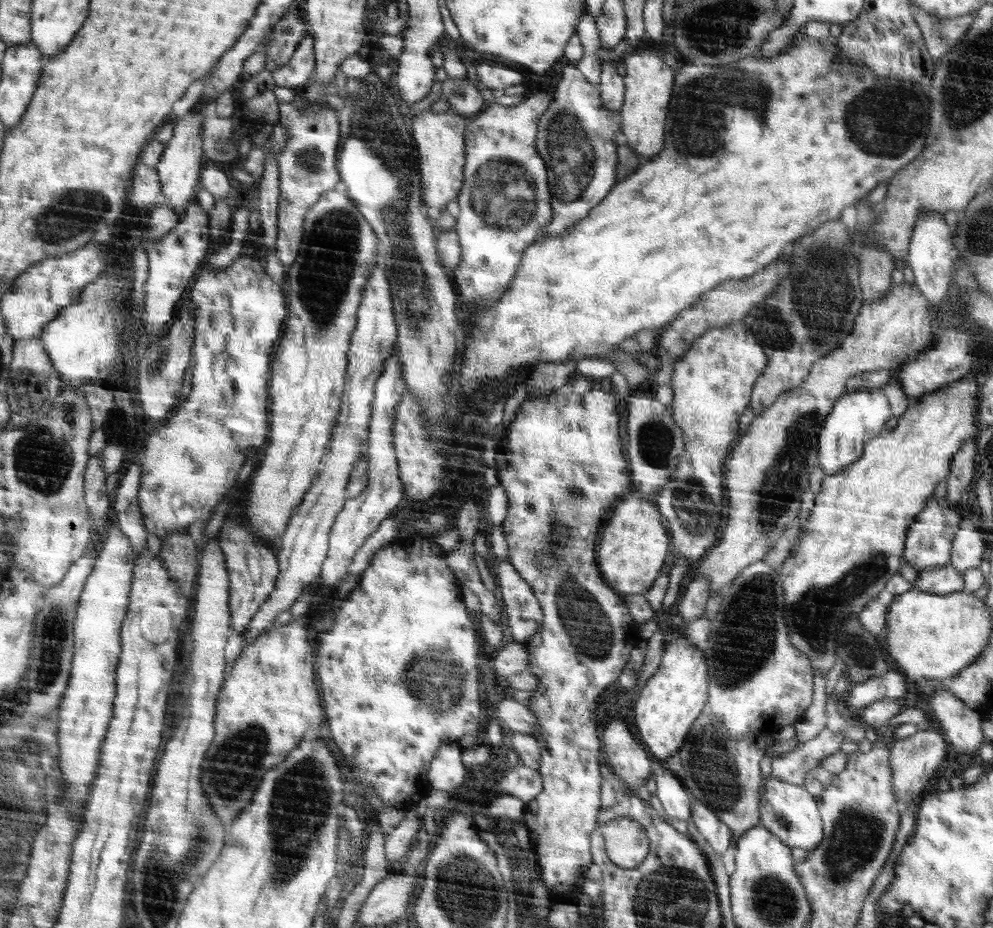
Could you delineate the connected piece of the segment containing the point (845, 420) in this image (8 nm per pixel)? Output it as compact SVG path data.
M893 379L885 388L876 388L852 392L838 398L832 412L826 417L822 427L821 450L818 453L819 467L828 476L840 473L856 462L864 452L866 442L880 436L884 423L889 418L898 418L910 408L909 396L902 389L900 379Z

